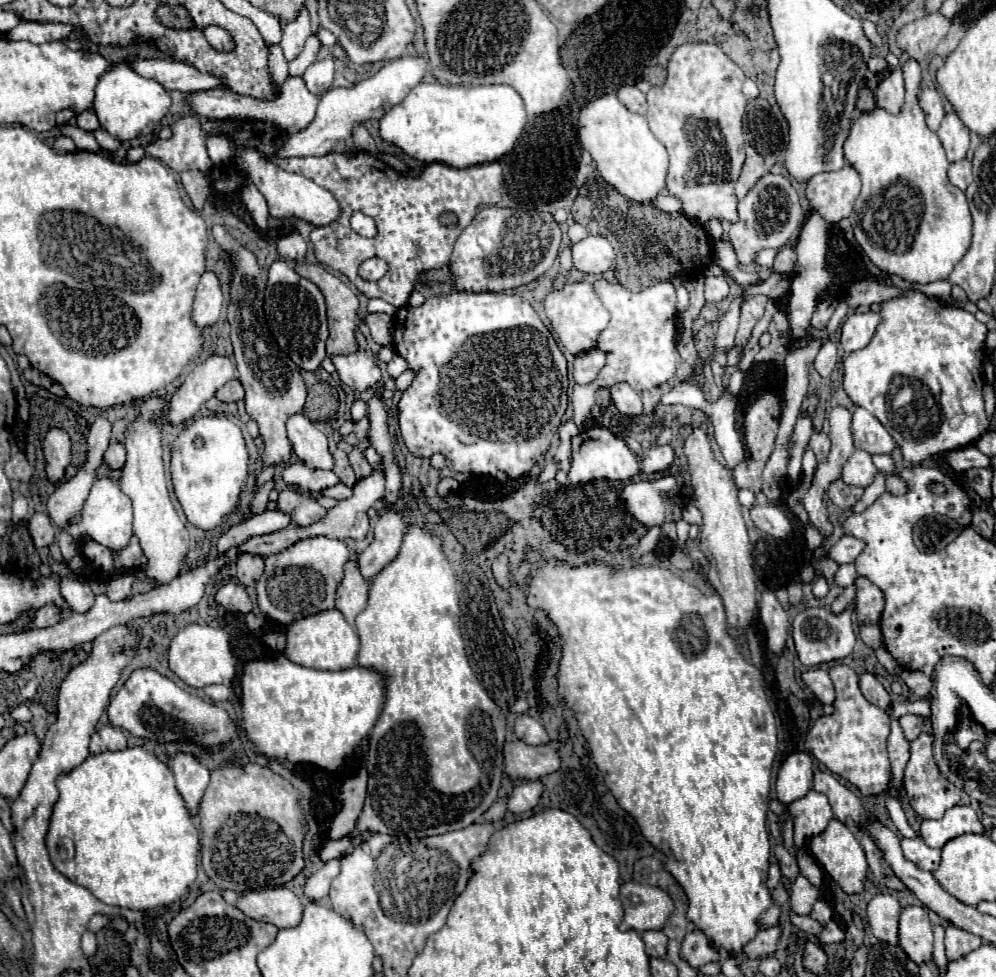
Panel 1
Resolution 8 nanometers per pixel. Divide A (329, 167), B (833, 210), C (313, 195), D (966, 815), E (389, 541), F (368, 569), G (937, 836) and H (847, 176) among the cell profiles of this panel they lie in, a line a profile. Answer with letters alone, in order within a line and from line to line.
A
B H
C
D G
E F

